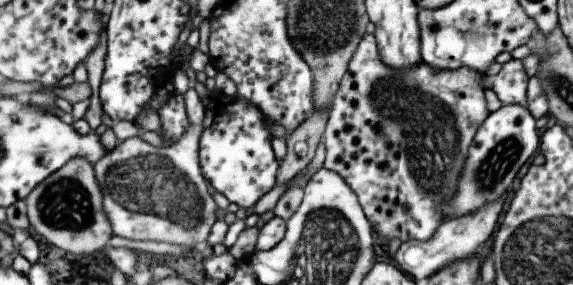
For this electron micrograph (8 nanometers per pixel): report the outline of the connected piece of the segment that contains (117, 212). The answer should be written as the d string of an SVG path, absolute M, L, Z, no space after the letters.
M189 87L184 93L184 101L191 124L176 143L159 148L143 141L141 136L130 137L119 142L112 151L94 164L96 179L103 193L102 205L115 235L129 240L141 240L141 242L155 240L191 246L197 242L199 244L205 242L211 227L219 220L215 215L218 207L209 194L208 182L200 169L199 147L204 105L194 87Z

